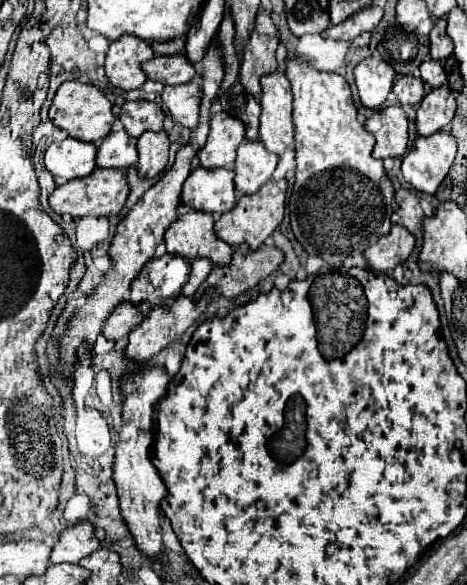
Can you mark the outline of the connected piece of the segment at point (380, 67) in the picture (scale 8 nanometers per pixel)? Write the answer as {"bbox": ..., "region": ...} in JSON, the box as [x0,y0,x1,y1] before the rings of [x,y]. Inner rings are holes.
{"bbox":[355,56,395,108],"region":[[[373,56],[365,58],[355,68],[355,84],[359,90],[359,100],[365,108],[381,108],[395,82],[395,70]]]}

